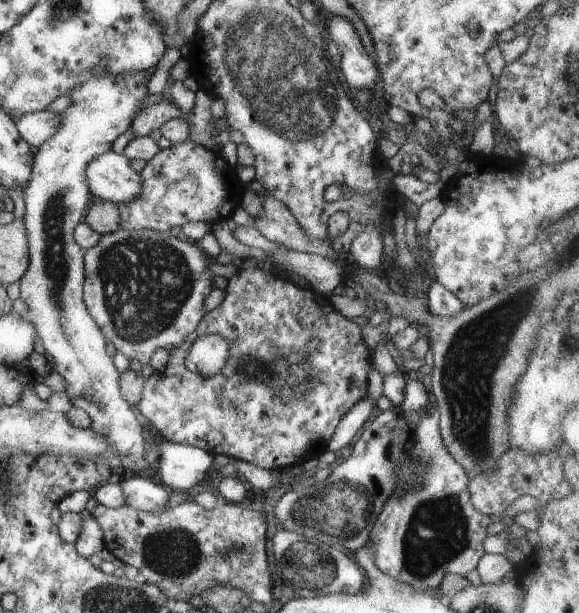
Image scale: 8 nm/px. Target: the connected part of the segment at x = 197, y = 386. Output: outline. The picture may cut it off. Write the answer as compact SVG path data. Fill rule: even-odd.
M236 259L234 261L236 273L227 280L225 289L226 296L224 296L224 300L210 312L205 312L202 320L200 320L198 326L196 326L195 332L189 334L180 346L176 346L174 350L169 352L169 360L165 370L163 372L154 371L154 373L145 380L145 384L142 388L142 398L140 398L140 402L136 404L135 409L139 410L149 420L150 424L160 432L163 439L195 446L212 453L214 456L229 456L263 469L279 470L296 465L299 462L317 458L327 450L328 443L330 442L330 438L334 436L338 422L342 420L342 417L356 402L362 400L366 397L366 394L372 390L369 374L372 372L371 364L373 355L370 354L370 347L364 342L360 330L361 328L340 312L335 311L329 298L319 296L311 288L294 284L292 281L282 276L266 274L258 263L259 262L254 259ZM206 334L218 334L218 336L222 336L222 338L228 342L228 346L230 346L230 356L228 356L226 366L222 368L216 376L212 376L212 378L204 378L204 376L198 376L198 374L190 372L190 370L185 367L184 362L184 360L186 360L186 354L188 354L188 350L190 350L190 346L194 344L195 338L202 338L202 336L206 336Z

